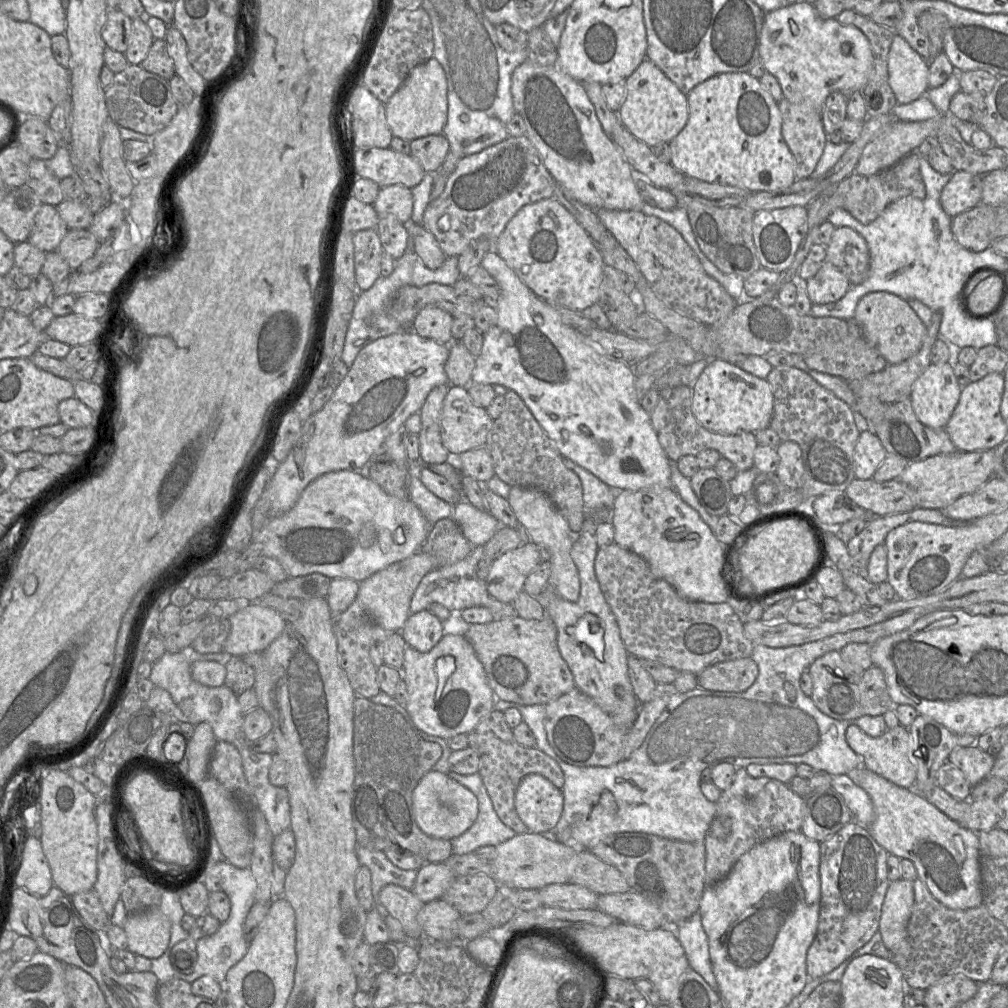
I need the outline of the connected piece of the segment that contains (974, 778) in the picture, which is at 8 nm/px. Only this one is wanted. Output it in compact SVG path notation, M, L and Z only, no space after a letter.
M976 744L955 748L948 757L948 762L961 770L972 787L988 777L994 761L994 756L981 750Z

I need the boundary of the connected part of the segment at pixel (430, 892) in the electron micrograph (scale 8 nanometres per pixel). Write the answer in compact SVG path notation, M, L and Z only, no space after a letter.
M425 863L411 891L424 904L441 899L456 876L446 863Z

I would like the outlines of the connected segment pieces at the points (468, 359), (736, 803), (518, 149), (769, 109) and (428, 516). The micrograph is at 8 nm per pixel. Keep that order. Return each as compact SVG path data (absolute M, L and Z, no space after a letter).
M453 341L449 345L449 355L444 364L444 371L449 385L467 387L471 383L476 358L461 341Z
M745 768L735 771L731 786L721 791L716 801L716 816L728 817L731 820L731 832L725 839L718 839L707 832L704 845L706 850L705 885L711 886L725 878L736 861L756 844L787 831L799 831L805 813L805 798L791 791L786 784L769 777L753 778Z
M508 137L458 160L443 192L428 203L422 225L435 236L446 257L458 257L473 240L485 237L495 241L522 207L553 197L555 186L528 137Z
M728 72L713 76L695 86L687 95L689 118L683 130L669 143L670 163L688 178L719 183L751 193L777 191L797 179L795 162L783 136L778 103L748 72Z
M407 458L408 493L410 500L419 508L430 526L437 521L454 516L454 505L438 498L429 491L419 477L418 462L410 462Z

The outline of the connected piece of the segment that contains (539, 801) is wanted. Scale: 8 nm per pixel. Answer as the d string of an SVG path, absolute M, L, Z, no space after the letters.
M530 773L520 781L515 794L515 808L523 823L527 826L527 832L549 833L557 825L564 806L564 796L562 790L557 788L549 779L541 774Z

